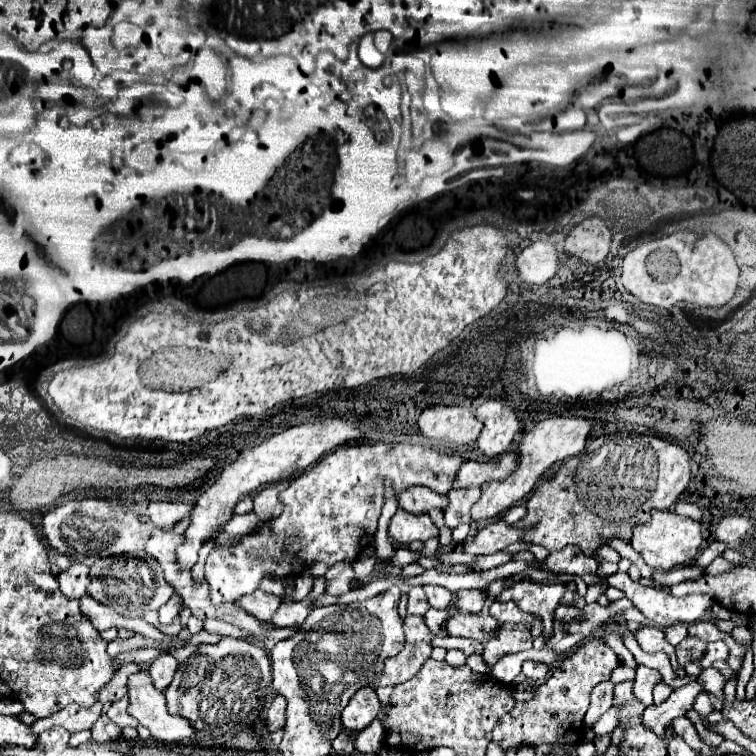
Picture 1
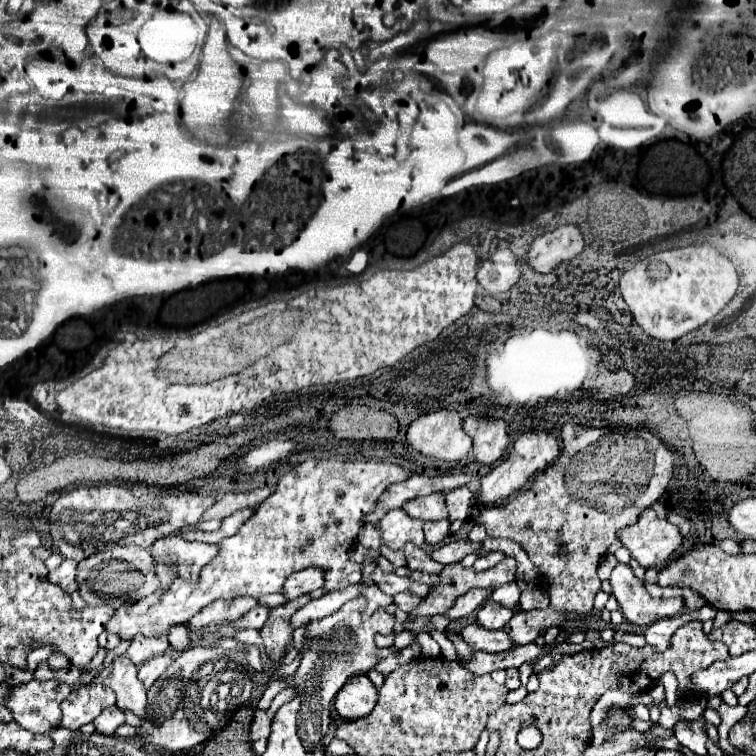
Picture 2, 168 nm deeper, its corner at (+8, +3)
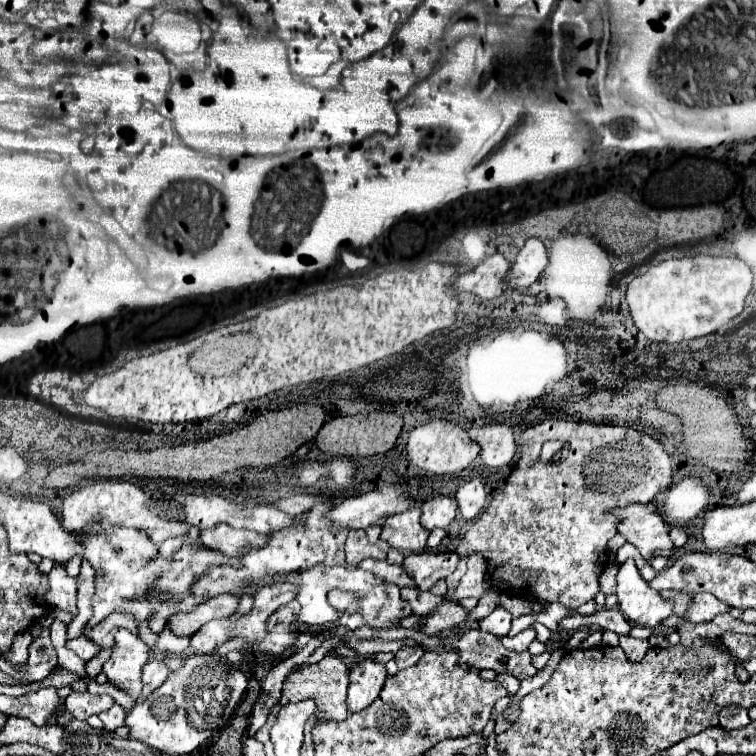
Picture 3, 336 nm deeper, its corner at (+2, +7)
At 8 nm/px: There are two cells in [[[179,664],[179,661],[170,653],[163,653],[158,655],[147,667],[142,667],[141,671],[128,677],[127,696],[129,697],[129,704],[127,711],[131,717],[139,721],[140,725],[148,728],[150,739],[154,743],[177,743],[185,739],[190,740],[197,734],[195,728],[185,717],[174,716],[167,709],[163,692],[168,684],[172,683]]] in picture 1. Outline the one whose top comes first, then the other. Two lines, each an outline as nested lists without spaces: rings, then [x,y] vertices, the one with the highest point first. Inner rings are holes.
[[[163,653],[158,655],[158,657],[146,667],[148,674],[151,675],[153,679],[156,690],[164,692],[168,684],[172,683],[179,664],[179,661],[177,661],[175,657],[172,657],[170,653]]]
[[[142,667],[141,671],[129,675],[127,687],[127,696],[129,697],[127,711],[131,717],[139,721],[140,725],[148,728],[150,739],[154,743],[177,743],[178,741],[190,740],[195,737],[197,732],[185,717],[174,716],[168,711],[164,693],[156,690],[153,679],[148,674],[146,667]]]

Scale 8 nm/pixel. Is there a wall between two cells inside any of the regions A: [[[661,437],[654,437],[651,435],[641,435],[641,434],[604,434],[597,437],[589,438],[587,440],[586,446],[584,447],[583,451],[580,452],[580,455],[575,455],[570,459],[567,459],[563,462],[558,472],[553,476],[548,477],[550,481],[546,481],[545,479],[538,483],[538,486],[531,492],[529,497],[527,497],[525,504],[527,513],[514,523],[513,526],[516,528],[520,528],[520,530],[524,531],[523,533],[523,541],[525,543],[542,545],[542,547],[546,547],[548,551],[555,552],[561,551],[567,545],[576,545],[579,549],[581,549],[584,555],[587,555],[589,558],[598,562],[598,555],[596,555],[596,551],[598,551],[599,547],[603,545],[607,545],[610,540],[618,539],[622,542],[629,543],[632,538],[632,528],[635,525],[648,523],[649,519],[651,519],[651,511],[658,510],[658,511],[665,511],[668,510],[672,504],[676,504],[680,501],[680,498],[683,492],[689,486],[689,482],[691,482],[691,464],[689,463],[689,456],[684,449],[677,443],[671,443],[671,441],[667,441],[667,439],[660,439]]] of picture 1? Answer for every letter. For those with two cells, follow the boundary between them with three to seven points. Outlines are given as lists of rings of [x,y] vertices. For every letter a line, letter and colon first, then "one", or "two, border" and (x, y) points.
A: one

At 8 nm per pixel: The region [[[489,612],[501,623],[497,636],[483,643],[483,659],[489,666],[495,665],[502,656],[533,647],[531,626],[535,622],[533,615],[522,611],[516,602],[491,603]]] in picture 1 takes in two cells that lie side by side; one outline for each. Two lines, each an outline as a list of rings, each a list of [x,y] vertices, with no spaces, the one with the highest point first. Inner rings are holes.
[[[510,600],[508,602],[494,602],[491,603],[489,612],[492,617],[501,624],[505,623],[524,623],[527,626],[533,626],[535,622],[533,615],[522,611],[516,602]]]
[[[524,623],[501,624],[497,636],[483,643],[483,648],[485,648],[483,659],[489,666],[495,665],[498,659],[508,653],[532,649],[532,641],[531,626]]]

